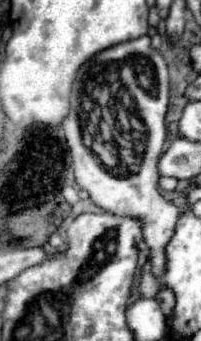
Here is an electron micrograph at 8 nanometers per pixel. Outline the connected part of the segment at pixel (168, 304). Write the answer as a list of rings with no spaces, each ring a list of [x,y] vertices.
[[[160,289],[160,293],[156,295],[156,301],[160,303],[164,315],[170,315],[170,311],[172,311],[172,303],[174,303],[174,299],[172,299],[172,291],[168,291],[168,289]]]

